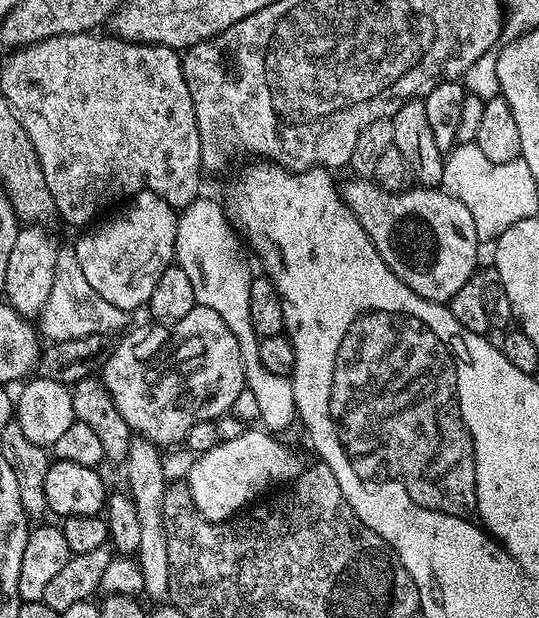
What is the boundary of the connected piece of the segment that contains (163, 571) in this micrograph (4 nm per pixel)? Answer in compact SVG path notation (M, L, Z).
M135 436L131 439L131 447L127 453L125 469L127 469L127 486L133 504L137 508L137 520L141 520L141 544L137 561L143 576L143 594L146 597L163 600L168 597L169 588L169 548L167 533L163 527L163 497L169 485L169 479L163 475L163 458L160 447L149 439Z

